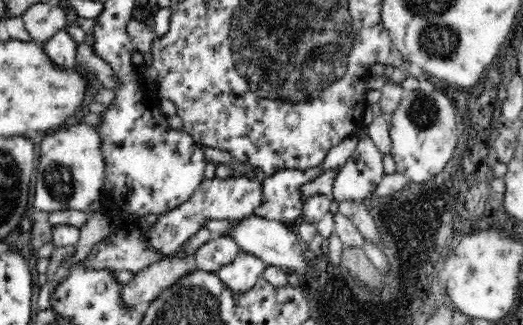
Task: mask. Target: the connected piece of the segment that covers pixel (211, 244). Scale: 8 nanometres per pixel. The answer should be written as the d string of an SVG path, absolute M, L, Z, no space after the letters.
M232 236L212 238L195 251L194 263L198 270L213 272L234 261L240 252L240 246Z

